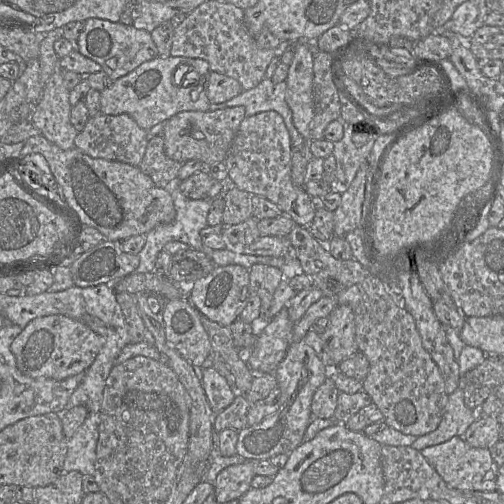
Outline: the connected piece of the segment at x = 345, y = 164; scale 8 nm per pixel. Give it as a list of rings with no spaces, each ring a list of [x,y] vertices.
[[[343,122],[343,128],[343,137],[340,141],[333,142],[334,149],[332,152],[336,160],[336,184],[334,191],[339,191],[340,193],[345,192],[349,188],[360,165],[368,159],[374,142],[380,135],[379,130],[366,130],[370,134],[367,143],[361,148],[356,148],[352,140],[355,126]]]

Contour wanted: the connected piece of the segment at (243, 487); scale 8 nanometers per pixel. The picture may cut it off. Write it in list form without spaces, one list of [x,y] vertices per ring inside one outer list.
[[[255,462],[230,465],[223,469],[214,482],[214,494],[219,503],[239,499],[250,488],[255,476]]]

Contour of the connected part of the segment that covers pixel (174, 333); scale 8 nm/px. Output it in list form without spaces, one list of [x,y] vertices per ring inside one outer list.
[[[188,297],[167,300],[164,323],[167,342],[194,367],[202,367],[207,357],[214,353],[209,336],[202,325],[200,313],[190,303]]]

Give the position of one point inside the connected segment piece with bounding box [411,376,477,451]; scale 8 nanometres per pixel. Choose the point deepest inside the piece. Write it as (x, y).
(457, 418)

